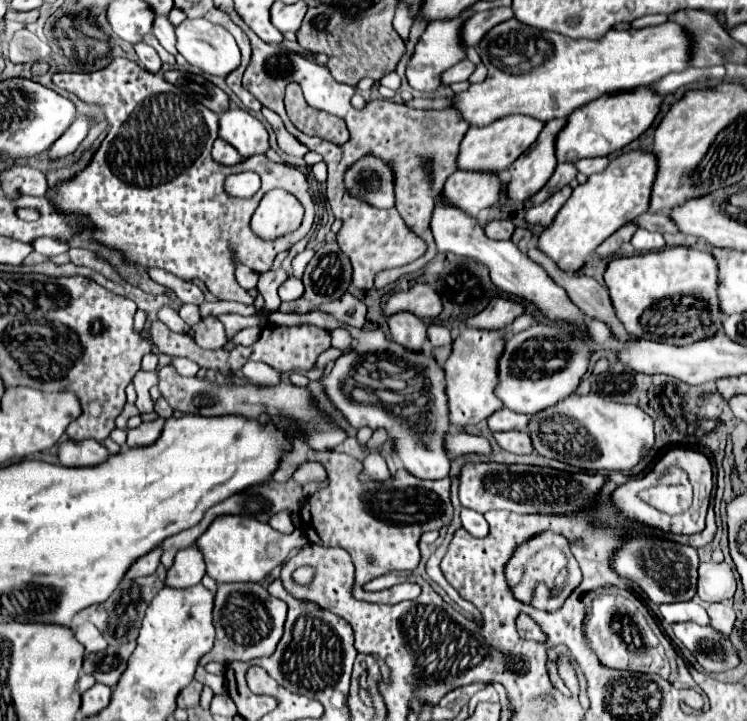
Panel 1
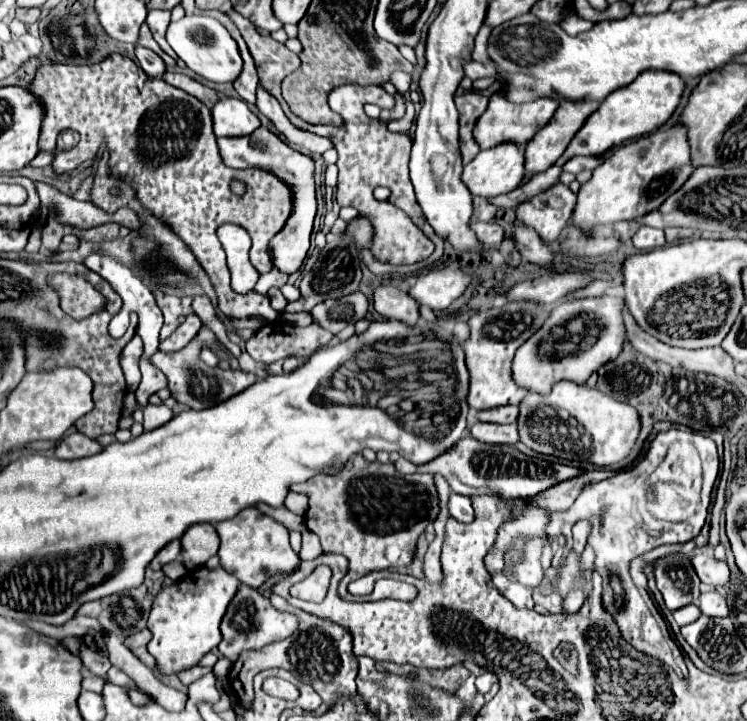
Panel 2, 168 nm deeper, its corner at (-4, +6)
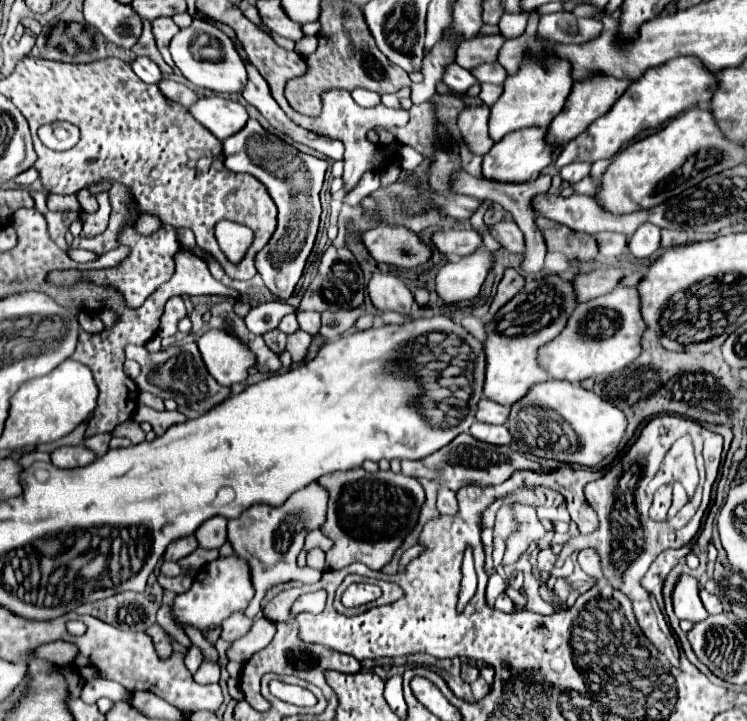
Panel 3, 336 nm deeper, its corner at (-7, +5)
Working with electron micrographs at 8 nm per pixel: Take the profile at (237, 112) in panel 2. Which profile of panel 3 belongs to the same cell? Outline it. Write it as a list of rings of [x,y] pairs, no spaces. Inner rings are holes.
[[[200,97],[192,107],[190,113],[210,129],[220,141],[238,133],[248,123],[248,113],[244,105],[224,99],[224,97]]]

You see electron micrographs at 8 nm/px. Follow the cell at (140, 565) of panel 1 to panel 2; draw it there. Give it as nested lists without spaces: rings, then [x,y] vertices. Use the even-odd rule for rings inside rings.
[[[173,540],[173,542],[169,542],[169,546],[165,546],[165,548],[153,558],[153,562],[149,564],[149,568],[151,568],[151,570],[161,570],[163,564],[177,560],[179,554],[181,554],[181,540]]]

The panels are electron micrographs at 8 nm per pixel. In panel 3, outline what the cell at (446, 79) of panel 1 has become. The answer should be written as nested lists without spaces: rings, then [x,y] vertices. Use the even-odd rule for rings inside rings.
[[[496,61],[496,63],[484,63],[484,65],[478,65],[470,71],[478,83],[494,83],[494,85],[502,85],[504,79],[506,79],[506,71],[504,67]]]

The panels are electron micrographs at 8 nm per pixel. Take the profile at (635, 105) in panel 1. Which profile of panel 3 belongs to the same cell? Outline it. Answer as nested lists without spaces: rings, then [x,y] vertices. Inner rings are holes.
[[[676,57],[660,67],[648,69],[638,81],[634,81],[624,91],[624,95],[612,105],[612,109],[606,115],[596,119],[580,137],[564,145],[554,165],[556,169],[562,169],[572,161],[594,163],[598,159],[612,159],[620,151],[620,147],[632,141],[638,133],[648,129],[658,129],[678,113],[694,105],[708,103],[714,89],[716,89],[716,75],[708,73],[706,67],[702,67],[702,63],[692,57]]]

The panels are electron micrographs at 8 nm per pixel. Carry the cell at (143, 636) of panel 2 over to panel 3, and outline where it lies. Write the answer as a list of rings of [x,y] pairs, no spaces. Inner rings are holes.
[[[156,623],[156,625],[152,625],[146,633],[152,637],[152,643],[154,643],[154,647],[156,647],[158,657],[160,657],[160,659],[168,659],[168,657],[172,655],[172,643],[170,643],[166,631]]]

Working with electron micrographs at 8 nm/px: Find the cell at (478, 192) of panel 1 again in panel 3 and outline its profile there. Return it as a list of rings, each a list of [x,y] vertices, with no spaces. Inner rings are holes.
[[[528,127],[520,131],[508,133],[502,141],[494,143],[494,147],[484,155],[482,161],[482,177],[490,181],[500,181],[500,183],[526,183],[540,175],[540,171],[550,163],[552,159],[552,147],[544,141],[546,129],[538,127]]]

